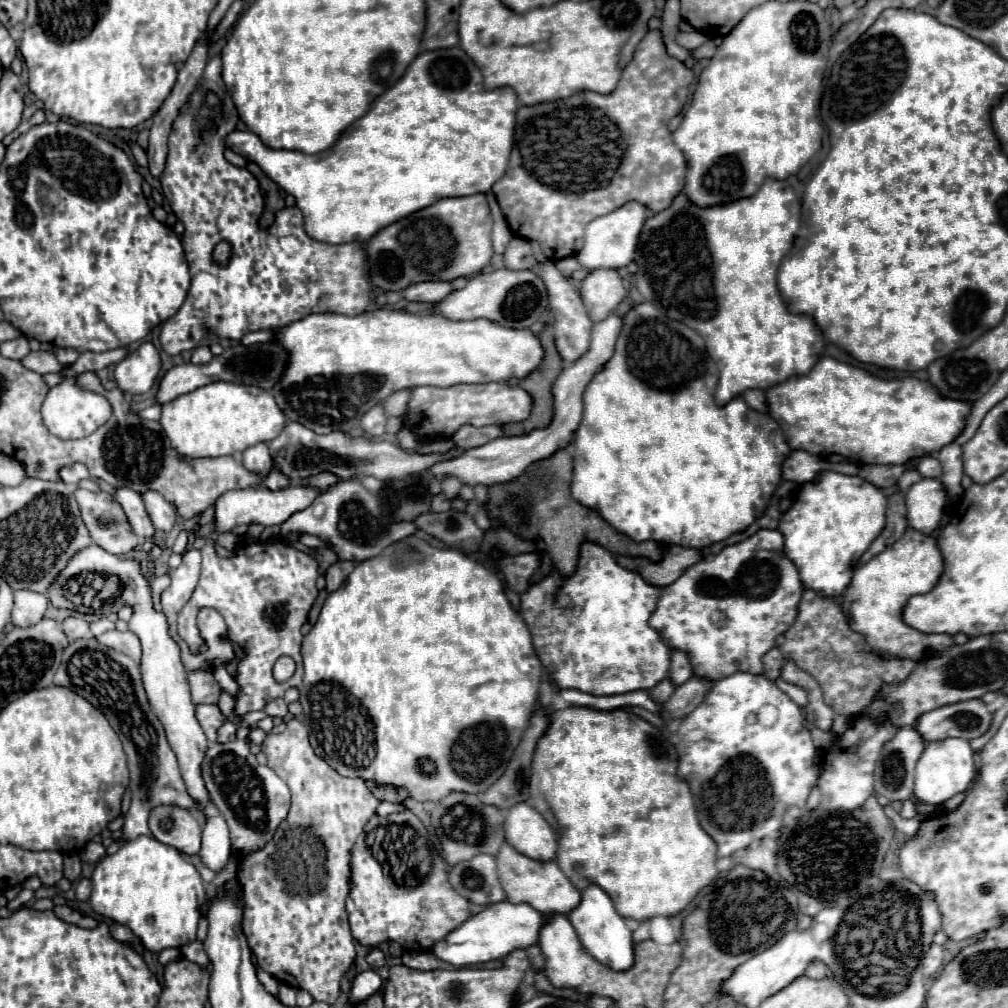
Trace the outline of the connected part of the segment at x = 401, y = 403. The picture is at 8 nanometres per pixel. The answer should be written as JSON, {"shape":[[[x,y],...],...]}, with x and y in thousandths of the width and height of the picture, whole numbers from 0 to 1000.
{"shape":[[[396,387],[380,399],[384,413],[400,413],[400,409],[404,409],[404,389],[406,387]]]}

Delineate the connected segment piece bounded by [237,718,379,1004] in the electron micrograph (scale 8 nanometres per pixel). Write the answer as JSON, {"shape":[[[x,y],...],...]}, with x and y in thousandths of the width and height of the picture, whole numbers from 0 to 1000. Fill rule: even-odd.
{"shape":[[[295,712],[287,714],[281,726],[265,728],[259,744],[265,748],[265,760],[287,780],[289,804],[261,841],[237,845],[235,873],[243,887],[241,927],[263,964],[271,966],[279,976],[305,982],[313,992],[332,996],[338,984],[336,974],[352,952],[350,929],[342,905],[342,893],[348,883],[348,843],[356,825],[360,825],[360,819],[372,808],[376,794],[360,774],[336,770],[316,752],[307,738],[303,718]]]}

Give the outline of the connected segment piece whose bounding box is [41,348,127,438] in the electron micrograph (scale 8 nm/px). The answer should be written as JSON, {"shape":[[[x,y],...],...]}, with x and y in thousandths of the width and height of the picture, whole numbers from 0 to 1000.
{"shape":[[[116,345],[116,347],[106,347],[100,351],[92,351],[92,349],[82,349],[78,351],[76,359],[59,367],[59,371],[63,373],[63,377],[49,385],[47,395],[41,403],[41,411],[43,411],[43,419],[45,423],[59,435],[82,435],[86,431],[90,431],[92,427],[96,427],[100,421],[104,421],[110,413],[110,403],[102,393],[96,391],[84,391],[78,383],[76,383],[76,373],[80,373],[86,367],[100,367],[106,365],[108,361],[116,361],[118,357],[122,357],[126,351],[124,345]]]}

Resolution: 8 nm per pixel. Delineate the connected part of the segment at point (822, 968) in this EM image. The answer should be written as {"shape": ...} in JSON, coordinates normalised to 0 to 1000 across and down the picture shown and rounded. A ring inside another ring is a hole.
{"shape":[[[809,952],[809,954],[805,954],[805,956],[801,958],[799,968],[801,968],[801,970],[818,970],[818,968],[822,968],[822,960],[820,960],[820,956]]]}

